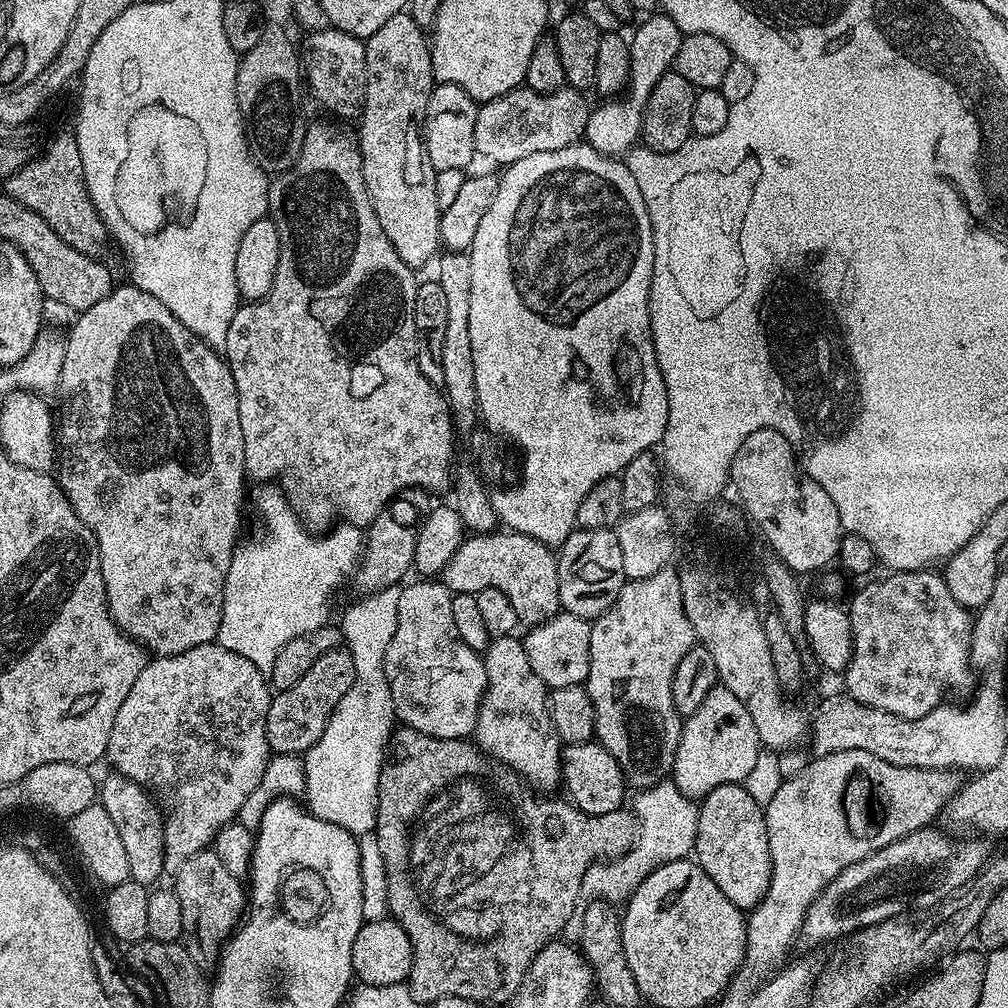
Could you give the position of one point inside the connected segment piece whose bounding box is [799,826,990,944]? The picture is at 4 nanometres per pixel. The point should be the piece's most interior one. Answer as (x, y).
(919, 871)

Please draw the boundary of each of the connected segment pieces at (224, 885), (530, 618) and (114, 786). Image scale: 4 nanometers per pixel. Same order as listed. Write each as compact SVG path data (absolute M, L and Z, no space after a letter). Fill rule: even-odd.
M205 850L186 858L174 873L174 891L182 905L183 939L198 967L208 970L220 959L220 949L236 931L246 912L246 888L241 877L230 874L218 854Z
M497 530L469 535L454 550L454 558L446 562L442 582L454 594L477 593L487 588L502 590L514 606L514 614L521 625L544 624L561 611L558 598L557 553L547 544L538 542L521 532Z
M111 774L98 788L98 802L110 814L114 827L122 838L126 849L126 859L130 861L130 877L139 884L152 886L157 883L164 871L164 818L157 801L148 789L134 783L130 778L119 774Z

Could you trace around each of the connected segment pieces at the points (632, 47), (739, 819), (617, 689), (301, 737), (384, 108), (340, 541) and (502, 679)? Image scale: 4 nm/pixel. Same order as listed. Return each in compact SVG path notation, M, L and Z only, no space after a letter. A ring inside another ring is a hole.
M648 14L636 28L636 33L628 40L628 79L626 93L619 98L609 99L601 108L593 107L588 114L583 139L603 156L620 158L641 139L640 127L644 117L644 107L658 82L675 65L678 46L682 46L685 33L663 14Z
M743 783L718 786L699 801L694 816L694 856L734 906L751 910L760 905L770 886L770 842L764 808L750 798Z
M669 566L658 570L658 574L650 574L650 578L638 578L637 580L628 580L618 594L618 598L614 598L614 602L595 620L591 621L592 629L590 630L590 670L588 671L588 679L586 687L588 697L594 706L594 714L596 715L596 731L595 739L606 750L610 750L610 754L614 754L614 758L618 762L620 769L624 771L624 779L629 785L633 784L633 789L643 790L652 788L656 784L660 784L663 780L669 779L672 775L672 767L674 766L674 758L678 750L678 742L680 741L680 729L682 727L682 717L679 710L674 706L674 698L672 697L672 683L674 682L674 674L678 662L682 662L682 658L686 658L686 654L692 649L692 645L697 643L694 630L690 626L690 618L686 618L686 610L682 606L682 586L680 585L680 572L675 567Z
M339 647L326 649L289 688L273 695L266 714L266 738L275 755L300 756L322 738L322 730L326 728L332 711L355 681L354 658L347 647Z
M405 10L394 14L394 18L388 19L383 26L378 26L378 30L374 30L374 34L364 40L364 49L368 85L364 95L364 110L358 117L358 135L366 190L372 199L374 214L378 214L382 230L386 230L386 238L390 238L394 250L398 250L398 258L402 258L402 262L409 264L412 269L420 270L420 267L432 255L435 257L442 248L442 209L438 206L438 197L434 195L434 178L437 171L428 165L422 135L426 102L430 102L430 94L434 87L430 40L425 29L420 28L418 22L414 22L411 11Z
M272 482L259 485L256 493L251 493L250 500L256 503L256 512L264 523L264 533L239 545L232 553L230 570L224 583L224 601L222 602L222 622L218 626L215 643L226 646L226 650L234 650L234 654L242 654L242 658L250 658L254 666L262 673L271 673L280 651L291 640L299 636L308 636L316 632L328 620L332 612L332 599L336 596L336 588L344 584L344 579L351 577L364 550L365 533L353 524L337 523L334 530L323 534L313 534L306 527L300 515L290 506L283 488Z
M497 636L482 653L486 682L476 719L474 744L486 754L504 757L522 770L522 778L536 790L550 792L561 783L562 741L548 714L548 688L528 662L523 639Z

